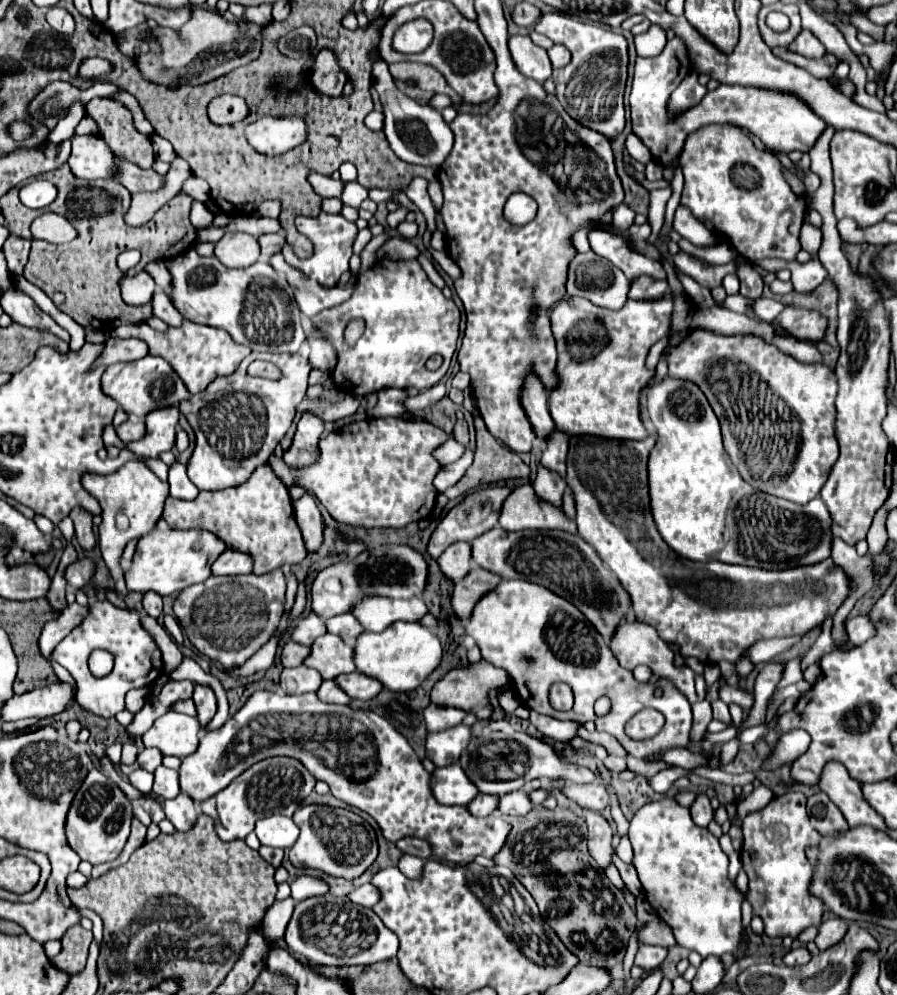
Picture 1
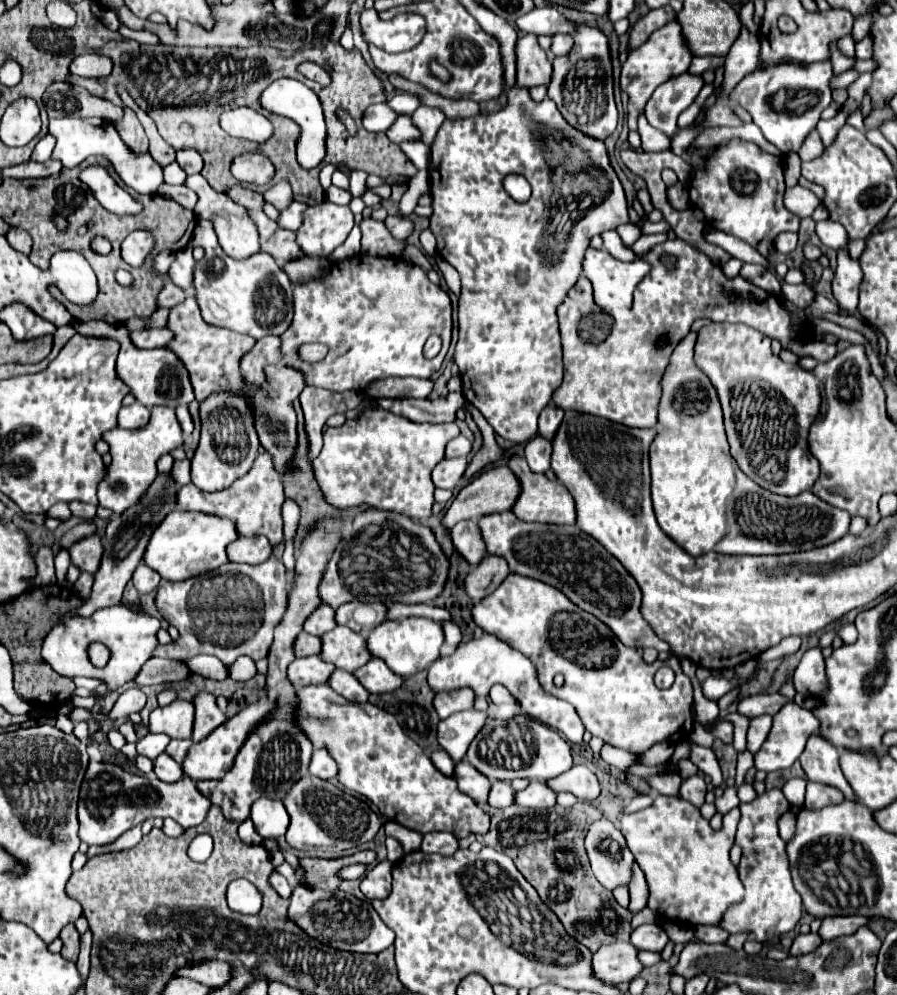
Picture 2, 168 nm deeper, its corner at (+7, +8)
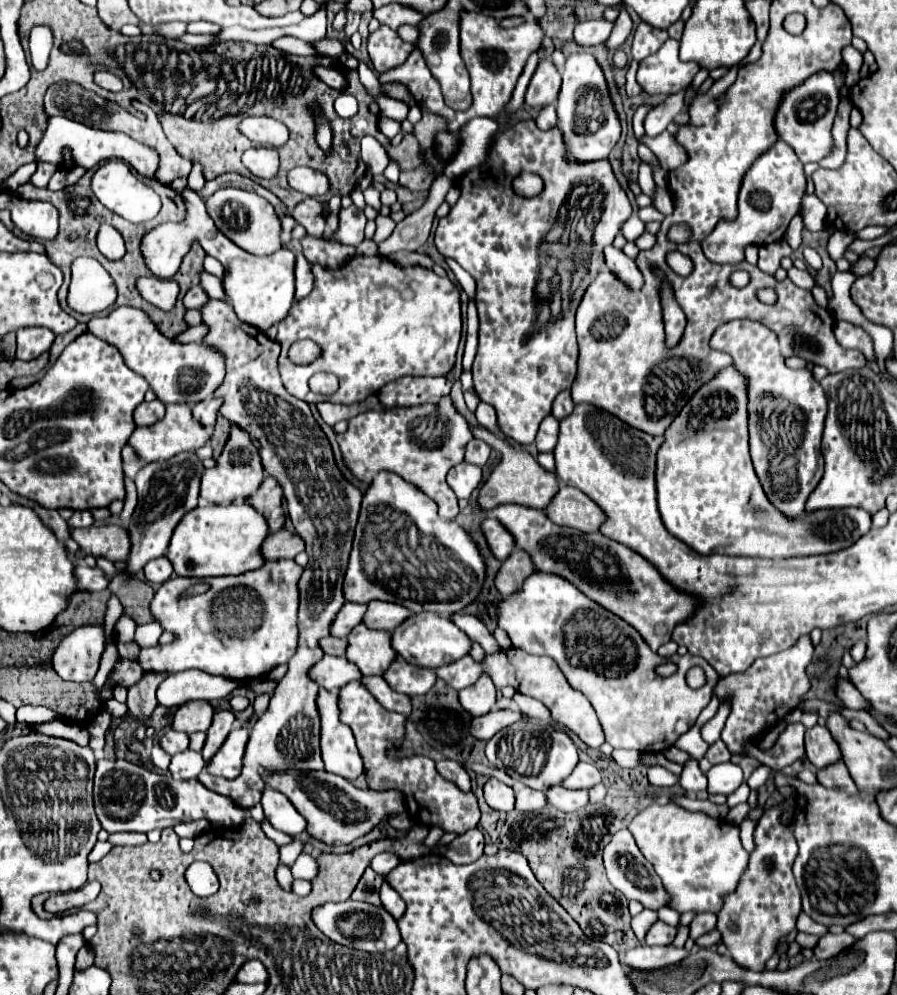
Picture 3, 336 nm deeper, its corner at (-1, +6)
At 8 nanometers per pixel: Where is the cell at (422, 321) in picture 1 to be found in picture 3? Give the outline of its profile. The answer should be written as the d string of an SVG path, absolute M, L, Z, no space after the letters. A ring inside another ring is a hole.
M353 256L343 268L321 268L313 266L315 286L309 296L295 300L293 308L279 324L277 342L281 344L279 370L285 388L305 400L307 404L317 402L337 402L337 404L353 404L365 400L371 394L377 394L379 388L391 380L401 376L445 376L455 364L455 352L461 339L461 300L457 286L449 278L439 278L433 270L419 266L397 266L385 256ZM311 338L323 348L319 360L311 364L291 364L287 358L287 350L295 340ZM315 372L333 372L339 378L339 390L331 396L309 392L309 378Z

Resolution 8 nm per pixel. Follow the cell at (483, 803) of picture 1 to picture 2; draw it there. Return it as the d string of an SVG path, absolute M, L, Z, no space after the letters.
M495 780L489 794L489 806L507 808L511 804L515 804L515 790L509 786L507 780Z

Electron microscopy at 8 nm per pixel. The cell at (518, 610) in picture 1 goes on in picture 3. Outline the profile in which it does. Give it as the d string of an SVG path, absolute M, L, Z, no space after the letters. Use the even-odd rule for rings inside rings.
M533 572L519 592L499 602L497 624L509 634L515 648L525 650L527 654L545 654L557 662L569 684L595 708L605 740L613 748L639 752L661 752L671 748L677 738L695 724L699 712L709 704L713 686L719 680L703 658L689 653L672 656L677 665L673 676L659 676L655 668L667 662L667 658L651 652L629 624L605 608L599 608L593 600L587 600L587 596L567 584L561 576ZM603 648L619 650L603 654ZM603 656L613 658L605 660ZM693 666L703 668L707 676L705 686L697 690L689 688L685 682L685 674Z

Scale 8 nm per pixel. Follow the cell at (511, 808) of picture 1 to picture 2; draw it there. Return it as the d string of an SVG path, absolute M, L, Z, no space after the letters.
M531 780L531 784L515 794L515 802L527 808L551 808L557 804L557 794L547 786L547 782Z

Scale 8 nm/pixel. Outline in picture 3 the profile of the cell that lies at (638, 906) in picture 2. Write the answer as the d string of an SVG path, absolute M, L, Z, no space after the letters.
M645 908L643 912L639 912L637 916L633 916L631 920L631 926L633 926L633 932L635 936L643 942L643 936L647 934L647 930L657 922L657 912L651 910L651 908Z

